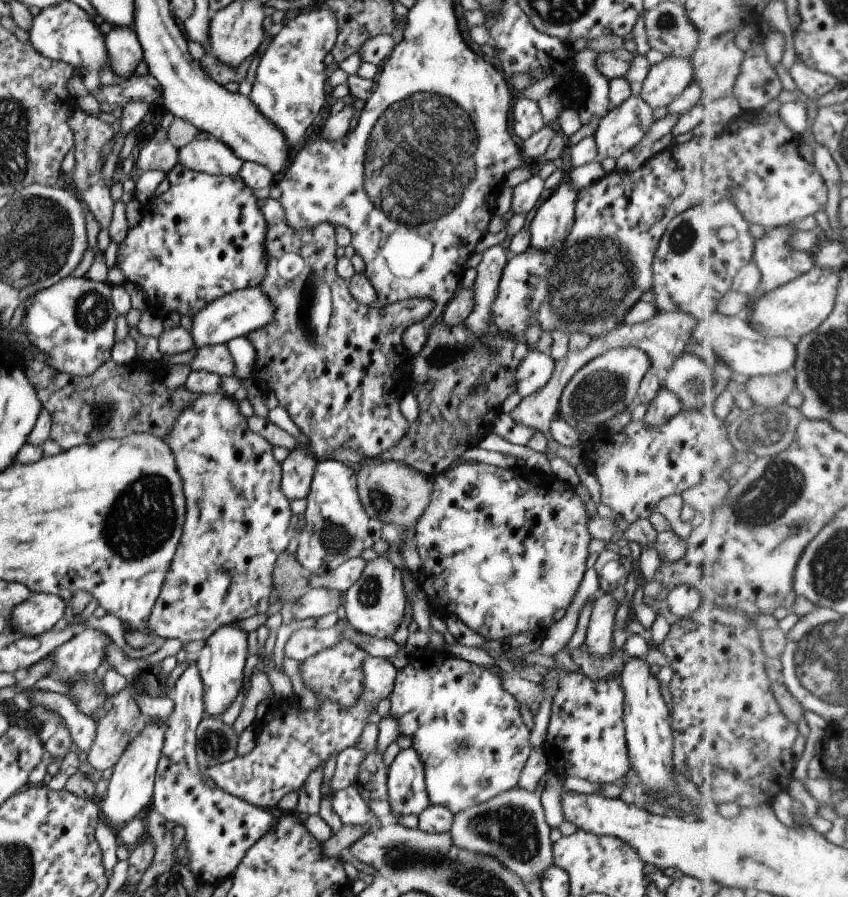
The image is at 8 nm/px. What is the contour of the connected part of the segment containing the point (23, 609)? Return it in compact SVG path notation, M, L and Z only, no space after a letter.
M32 593L9 613L10 630L28 637L38 637L69 613L68 603L62 596Z

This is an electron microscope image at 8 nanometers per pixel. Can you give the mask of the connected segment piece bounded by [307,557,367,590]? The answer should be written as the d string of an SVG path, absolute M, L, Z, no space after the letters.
M355 557L345 561L334 571L322 575L310 574L307 583L308 590L316 588L330 588L336 590L348 590L357 582L367 562L361 557Z

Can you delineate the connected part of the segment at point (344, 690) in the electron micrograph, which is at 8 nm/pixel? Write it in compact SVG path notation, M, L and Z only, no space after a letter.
M342 640L337 646L322 650L319 654L300 662L300 673L306 685L316 696L327 697L340 707L349 709L363 690L362 662L368 654L350 640Z

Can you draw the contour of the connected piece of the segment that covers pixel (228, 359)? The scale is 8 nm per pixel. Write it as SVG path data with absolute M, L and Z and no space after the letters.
M227 344L206 346L197 349L194 360L190 362L192 371L207 371L220 377L235 376L234 362Z

